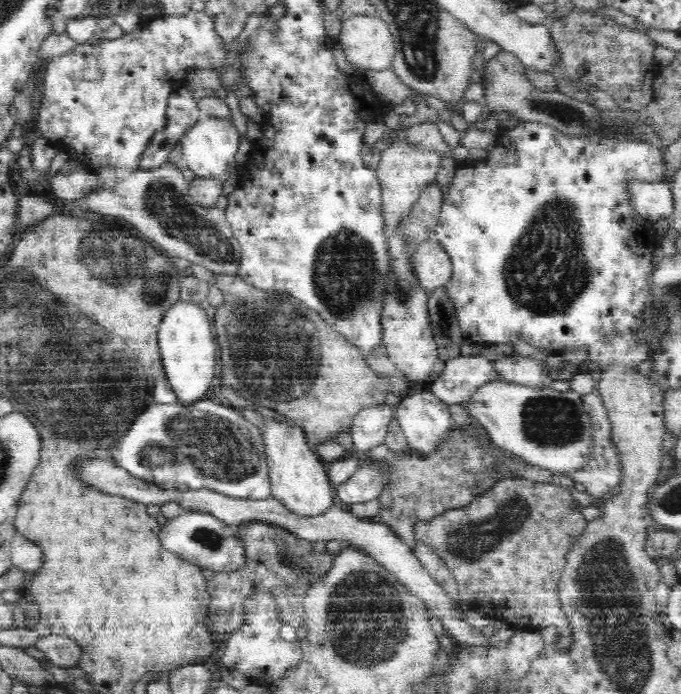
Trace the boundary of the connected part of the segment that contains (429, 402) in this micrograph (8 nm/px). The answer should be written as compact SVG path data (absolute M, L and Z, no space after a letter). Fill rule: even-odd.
M429 383L416 385L408 395L404 396L395 408L394 419L403 428L406 438L406 447L419 447L419 450L430 451L442 438L444 432L453 426L453 419L447 410L447 403L438 400L437 396L430 390Z

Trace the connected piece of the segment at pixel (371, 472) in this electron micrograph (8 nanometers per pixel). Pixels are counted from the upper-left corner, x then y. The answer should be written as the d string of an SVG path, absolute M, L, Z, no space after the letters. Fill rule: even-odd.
M359 466L348 480L334 485L334 489L336 499L341 503L348 504L376 499L380 492L380 486L380 473L376 473L376 469Z

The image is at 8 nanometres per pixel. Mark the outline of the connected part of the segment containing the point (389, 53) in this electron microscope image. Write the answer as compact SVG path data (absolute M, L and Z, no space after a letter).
M376 13L356 14L343 20L336 43L346 53L347 60L360 71L384 71L395 54L395 40L388 23Z

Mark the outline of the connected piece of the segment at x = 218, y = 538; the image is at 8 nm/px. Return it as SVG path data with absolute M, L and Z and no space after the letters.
M190 510L177 518L168 519L158 531L157 539L165 550L175 553L186 563L218 574L232 574L244 570L251 559L248 546L244 543L243 536L240 536L237 526L228 525L208 512Z

